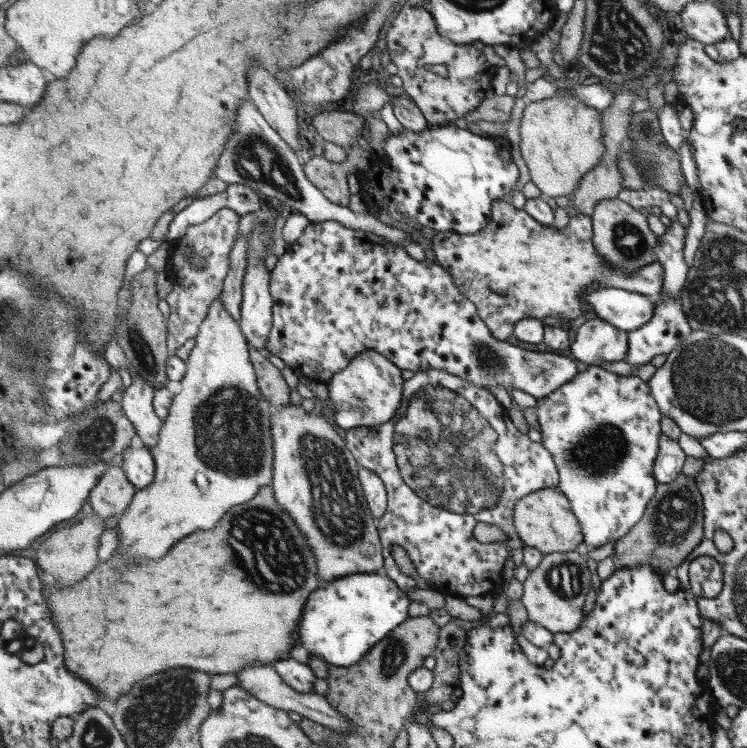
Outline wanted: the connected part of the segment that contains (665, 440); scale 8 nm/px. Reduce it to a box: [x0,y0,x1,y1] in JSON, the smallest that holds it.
[654,433,687,482]

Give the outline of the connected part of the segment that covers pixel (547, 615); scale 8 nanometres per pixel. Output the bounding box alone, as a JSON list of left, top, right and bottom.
[521,552,593,633]

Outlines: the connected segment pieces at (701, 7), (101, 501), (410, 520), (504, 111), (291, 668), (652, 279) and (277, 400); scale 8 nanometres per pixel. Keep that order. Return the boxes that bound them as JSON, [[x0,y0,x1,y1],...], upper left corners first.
[[678,1,729,44],[90,463,135,518],[344,369,561,597],[463,92,515,122],[273,657,317,694],[432,199,665,340],[250,346,291,408]]

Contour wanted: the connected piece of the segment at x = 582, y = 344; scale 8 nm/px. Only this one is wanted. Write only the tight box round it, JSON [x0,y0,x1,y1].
[570,317,629,366]

